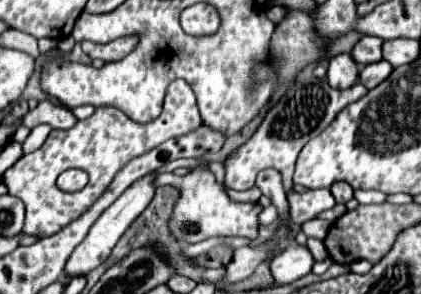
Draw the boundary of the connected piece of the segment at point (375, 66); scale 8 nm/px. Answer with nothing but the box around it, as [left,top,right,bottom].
[359,61,393,89]

